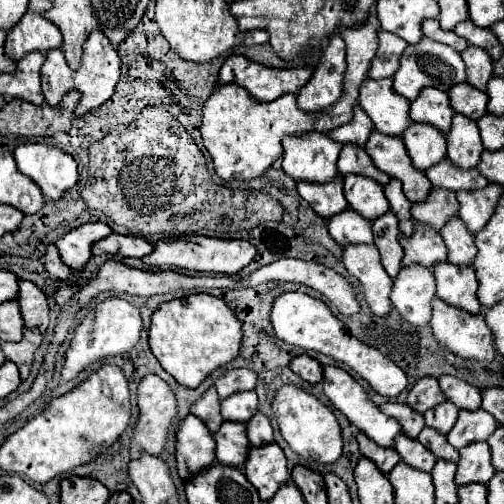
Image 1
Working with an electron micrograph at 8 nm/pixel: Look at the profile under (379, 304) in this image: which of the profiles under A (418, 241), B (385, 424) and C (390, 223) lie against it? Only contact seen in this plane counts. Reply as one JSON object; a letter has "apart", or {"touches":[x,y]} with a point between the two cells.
{"A":"apart","B":"apart","C":{"touches":[381,263]}}

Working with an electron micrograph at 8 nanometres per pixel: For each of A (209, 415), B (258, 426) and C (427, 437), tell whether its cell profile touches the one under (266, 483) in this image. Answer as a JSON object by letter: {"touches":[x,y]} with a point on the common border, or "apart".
{"A":"apart","B":{"touches":[261,446]},"C":"apart"}

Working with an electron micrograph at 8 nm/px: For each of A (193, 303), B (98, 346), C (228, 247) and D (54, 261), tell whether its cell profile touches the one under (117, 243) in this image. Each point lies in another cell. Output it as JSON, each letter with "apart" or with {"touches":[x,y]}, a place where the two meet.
{"A":"apart","B":"apart","C":{"touches":[150,252]},"D":"apart"}

